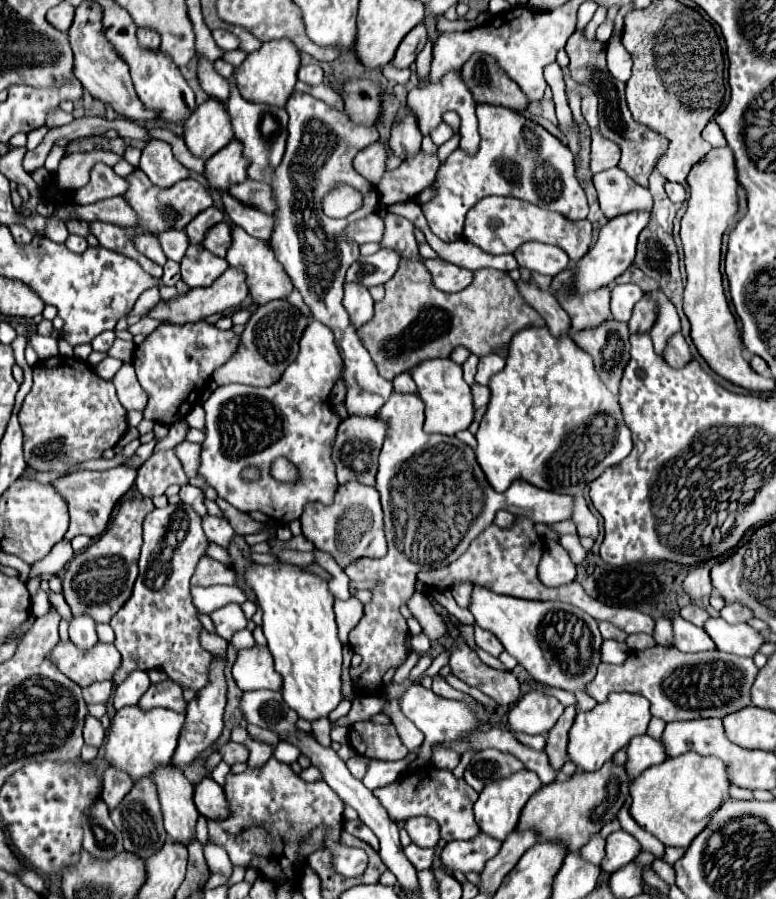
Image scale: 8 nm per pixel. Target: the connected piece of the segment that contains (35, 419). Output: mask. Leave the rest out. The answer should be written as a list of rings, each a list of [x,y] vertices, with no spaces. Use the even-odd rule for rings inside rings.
[[[57,355],[39,361],[33,367],[33,389],[23,401],[23,407],[19,411],[19,423],[25,433],[23,453],[25,453],[27,467],[35,471],[69,473],[71,467],[89,459],[99,459],[105,449],[117,445],[117,441],[127,431],[127,411],[119,403],[111,381],[103,381],[101,377],[97,377],[95,371],[77,357]]]

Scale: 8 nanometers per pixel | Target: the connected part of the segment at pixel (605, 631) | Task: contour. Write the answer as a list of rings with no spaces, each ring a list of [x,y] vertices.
[[[601,621],[601,623],[599,623],[599,631],[601,631],[603,639],[617,639],[617,641],[625,641],[625,639],[627,639],[627,633],[621,631],[621,629],[617,629],[617,627],[615,627],[613,623],[609,623],[609,621]]]

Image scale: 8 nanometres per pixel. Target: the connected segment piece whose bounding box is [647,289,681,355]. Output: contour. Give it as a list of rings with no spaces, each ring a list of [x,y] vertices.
[[[657,289],[657,291],[649,291],[647,293],[649,299],[653,299],[653,303],[657,303],[657,323],[653,325],[653,329],[649,331],[651,337],[653,337],[653,345],[655,345],[655,351],[661,355],[665,345],[667,345],[667,339],[677,333],[681,327],[679,327],[679,315],[673,307],[673,303],[667,299],[667,295]]]

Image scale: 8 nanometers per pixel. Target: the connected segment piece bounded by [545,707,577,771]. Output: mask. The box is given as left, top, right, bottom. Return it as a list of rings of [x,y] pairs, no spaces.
[[[565,707],[565,713],[561,719],[555,723],[555,727],[547,733],[547,745],[545,753],[549,757],[549,763],[555,771],[561,771],[563,763],[567,761],[567,733],[573,725],[573,719],[577,715],[575,707]]]

